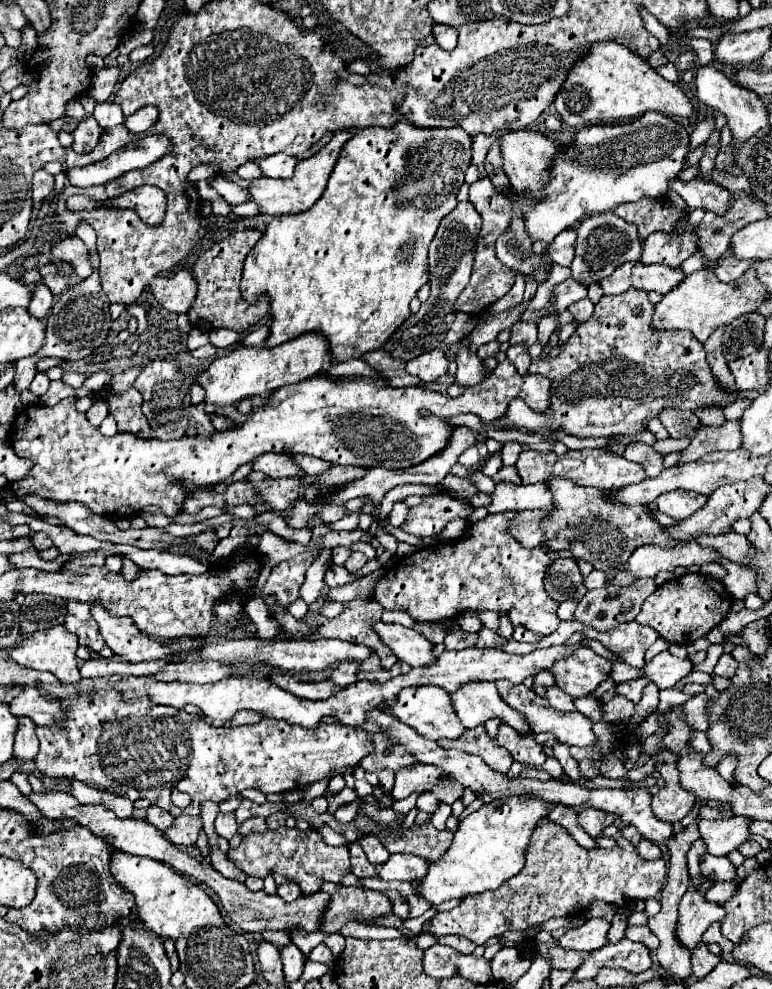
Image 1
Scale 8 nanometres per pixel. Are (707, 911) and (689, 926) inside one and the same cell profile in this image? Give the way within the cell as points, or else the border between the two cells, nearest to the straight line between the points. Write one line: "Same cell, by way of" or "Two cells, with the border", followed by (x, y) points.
Same cell, by way of (696, 918)

